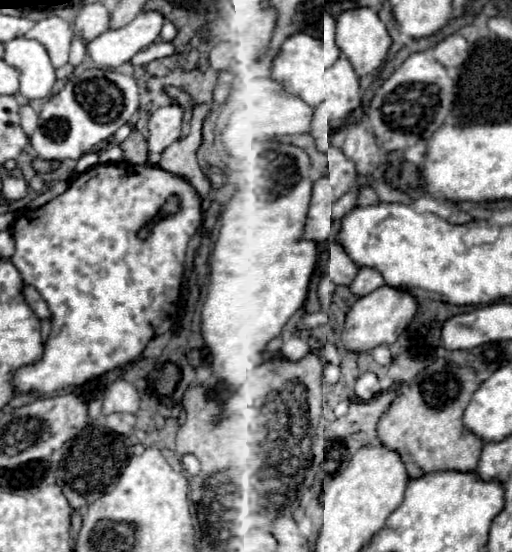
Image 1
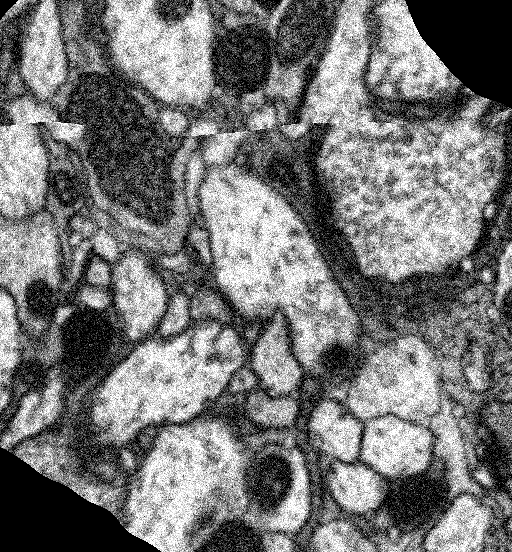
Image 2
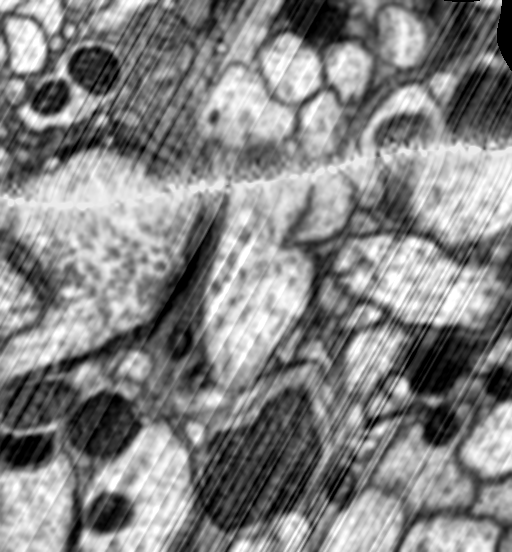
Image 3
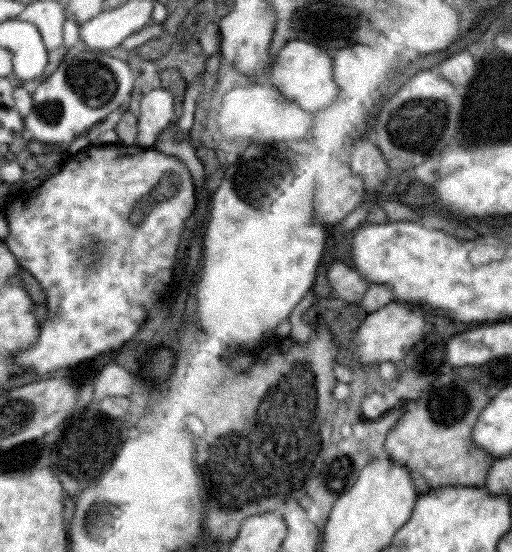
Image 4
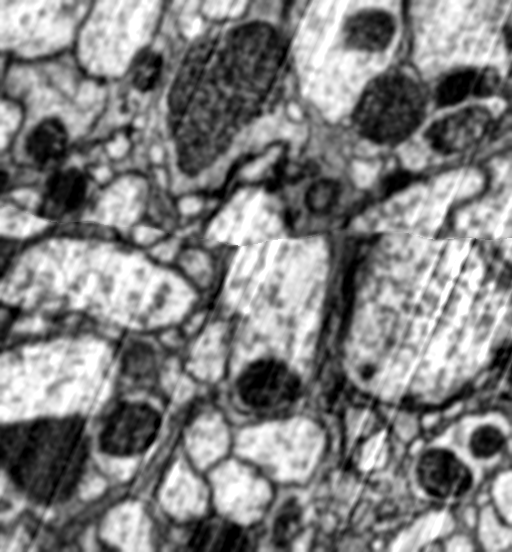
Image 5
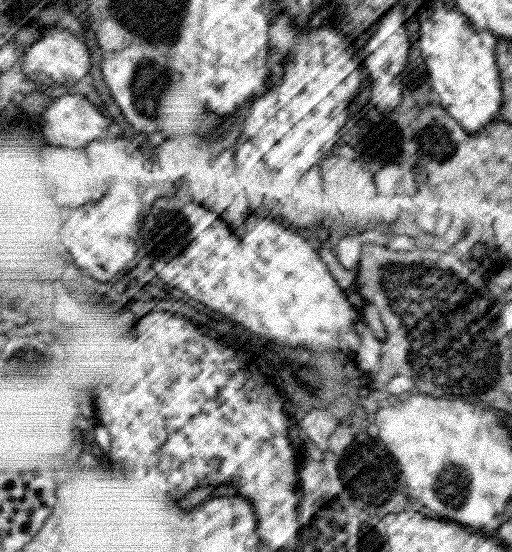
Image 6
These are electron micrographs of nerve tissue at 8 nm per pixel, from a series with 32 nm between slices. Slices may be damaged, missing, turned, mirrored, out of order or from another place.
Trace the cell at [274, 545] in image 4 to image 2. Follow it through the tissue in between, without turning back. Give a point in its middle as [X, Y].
[41, 55]

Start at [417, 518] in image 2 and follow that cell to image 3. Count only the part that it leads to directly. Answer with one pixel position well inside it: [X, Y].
[321, 19]

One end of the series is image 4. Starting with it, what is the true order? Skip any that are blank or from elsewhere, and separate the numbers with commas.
4, 1, 5, 6, 3, 2

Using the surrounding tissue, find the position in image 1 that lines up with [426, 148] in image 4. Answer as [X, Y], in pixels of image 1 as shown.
[419, 130]

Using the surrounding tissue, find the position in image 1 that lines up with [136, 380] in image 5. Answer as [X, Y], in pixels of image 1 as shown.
[400, 155]

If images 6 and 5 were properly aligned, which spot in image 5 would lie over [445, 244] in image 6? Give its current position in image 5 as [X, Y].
[148, 115]

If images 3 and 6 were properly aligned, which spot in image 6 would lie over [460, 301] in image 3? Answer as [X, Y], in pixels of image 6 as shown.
[323, 93]

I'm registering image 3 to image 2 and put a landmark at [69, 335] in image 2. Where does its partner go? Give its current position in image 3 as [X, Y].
[445, 383]

